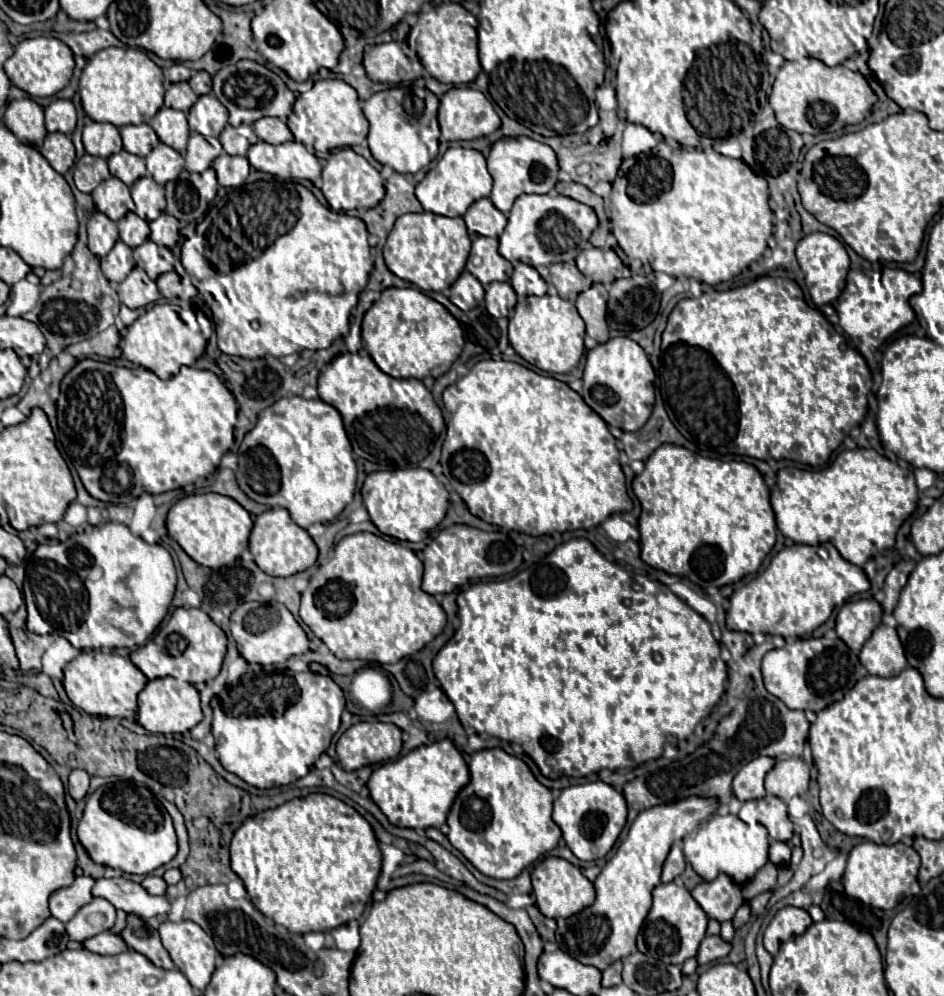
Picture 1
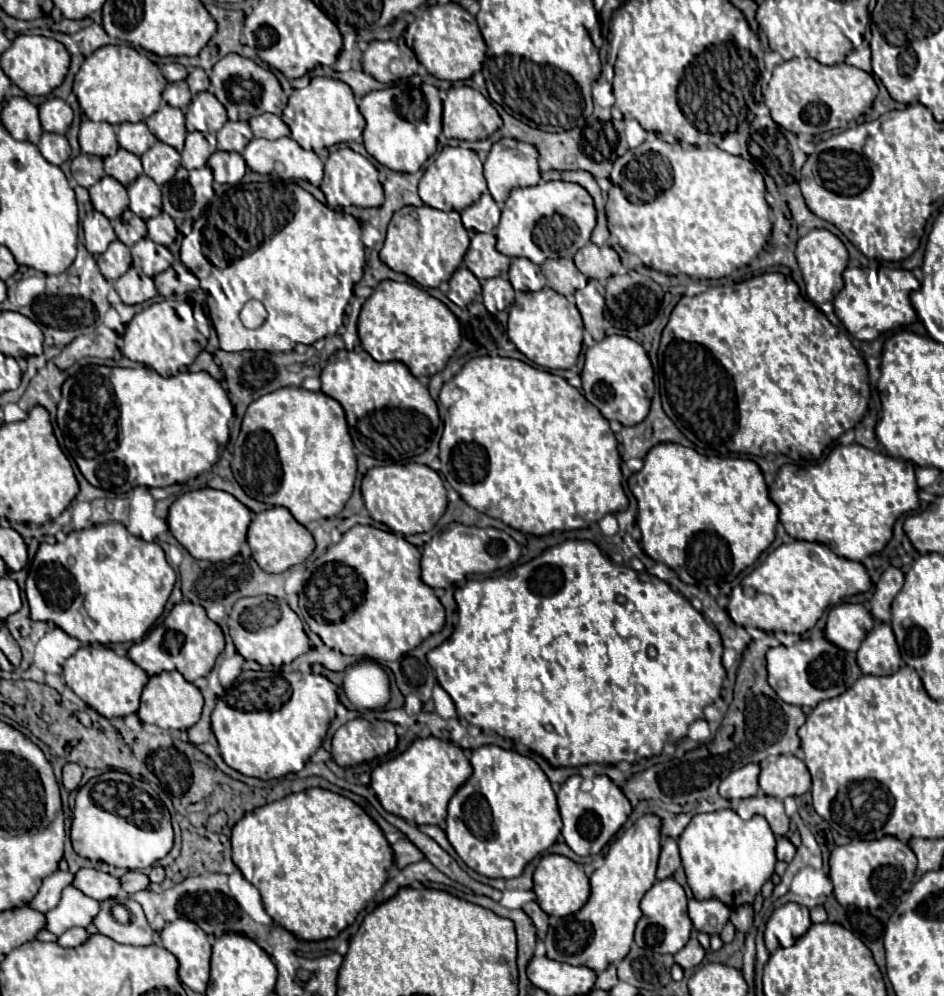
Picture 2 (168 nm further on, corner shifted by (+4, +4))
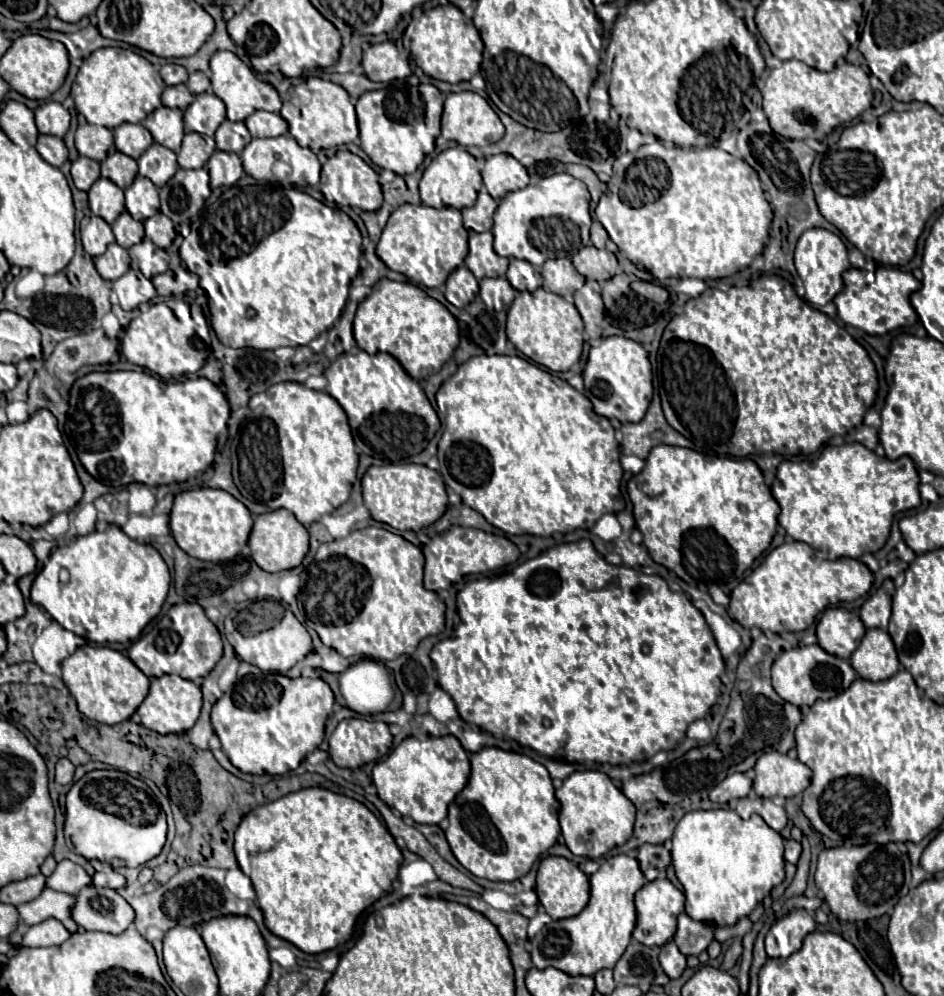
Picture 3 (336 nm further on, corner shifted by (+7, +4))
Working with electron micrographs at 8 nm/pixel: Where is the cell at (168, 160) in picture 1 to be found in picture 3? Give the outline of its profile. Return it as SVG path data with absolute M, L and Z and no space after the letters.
M150 145L148 151L138 159L140 175L148 177L156 187L162 187L178 169L176 153L164 145Z

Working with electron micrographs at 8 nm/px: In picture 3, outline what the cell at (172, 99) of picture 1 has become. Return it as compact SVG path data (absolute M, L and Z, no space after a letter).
M172 85L172 87L166 87L162 93L162 103L166 107L174 107L180 111L184 111L192 103L192 99L194 95L186 89L186 85Z

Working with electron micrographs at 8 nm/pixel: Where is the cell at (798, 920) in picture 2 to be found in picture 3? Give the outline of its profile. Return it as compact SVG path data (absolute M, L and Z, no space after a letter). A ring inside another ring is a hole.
M804 909L792 911L786 917L778 919L778 923L772 927L768 935L770 941L770 949L766 951L768 957L790 957L794 951L802 947L804 937L814 929L816 921ZM772 941L776 941L776 949L772 949Z

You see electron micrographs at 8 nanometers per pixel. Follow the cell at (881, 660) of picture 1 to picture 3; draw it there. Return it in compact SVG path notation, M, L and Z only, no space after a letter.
M880 629L866 631L862 643L850 657L850 663L854 671L868 681L884 681L900 667L890 635Z

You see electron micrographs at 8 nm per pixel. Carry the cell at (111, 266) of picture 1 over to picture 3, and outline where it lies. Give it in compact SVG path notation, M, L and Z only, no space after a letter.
M112 243L104 255L94 259L94 265L96 265L102 279L116 281L118 277L122 277L130 269L130 257L124 247L120 247L118 243Z

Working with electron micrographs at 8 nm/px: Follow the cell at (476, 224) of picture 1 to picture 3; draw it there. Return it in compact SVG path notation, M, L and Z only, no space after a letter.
M484 187L478 193L478 201L472 207L462 209L462 217L464 217L464 227L470 231L490 231L492 229L492 215L496 211L498 203L488 195L488 191L484 191Z

